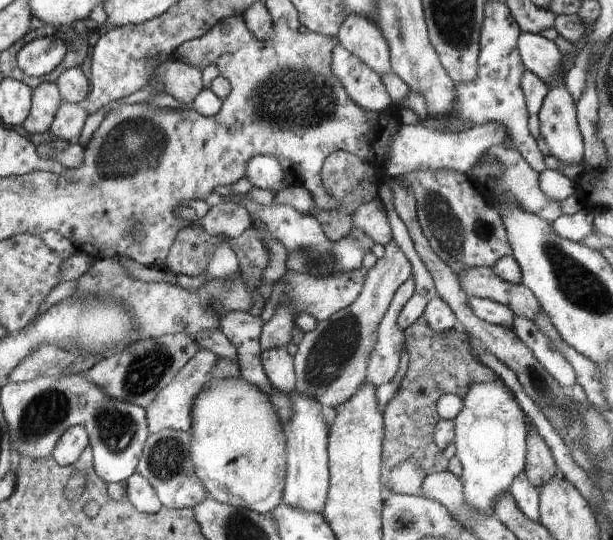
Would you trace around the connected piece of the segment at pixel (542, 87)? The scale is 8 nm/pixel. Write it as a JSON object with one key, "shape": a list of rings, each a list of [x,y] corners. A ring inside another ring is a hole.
{"shape":[[[527,70],[521,78],[521,89],[523,89],[525,95],[527,113],[529,113],[527,127],[533,138],[537,141],[541,136],[538,114],[550,88],[535,73]]]}

